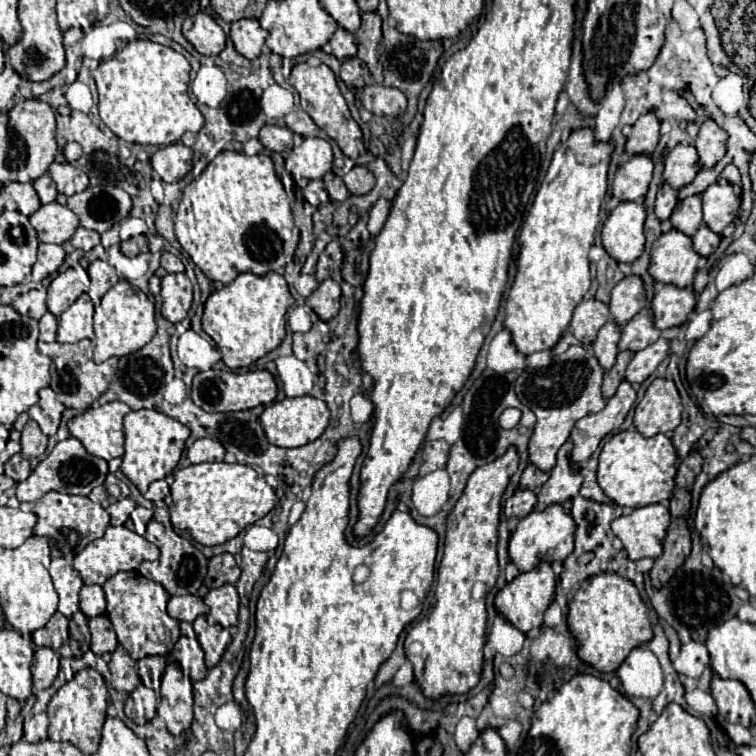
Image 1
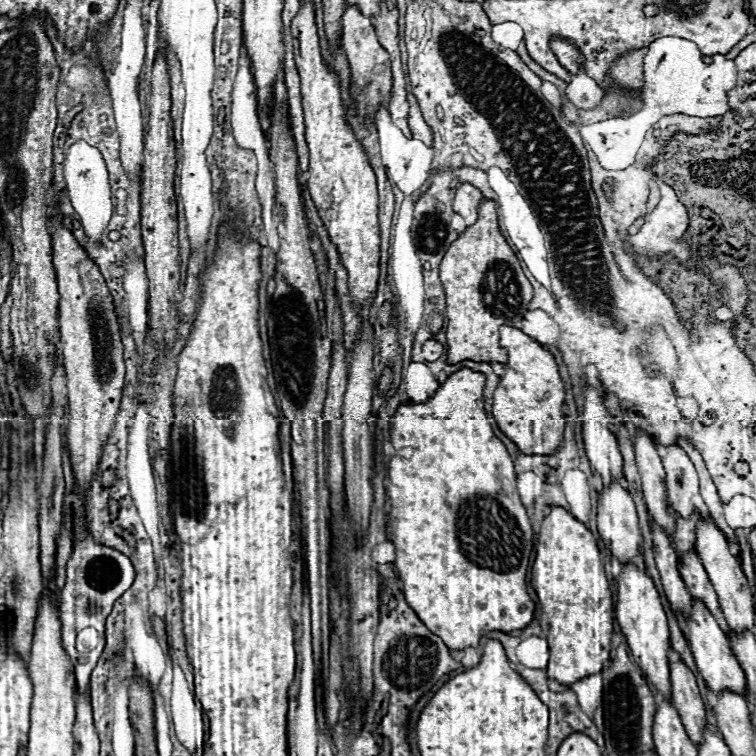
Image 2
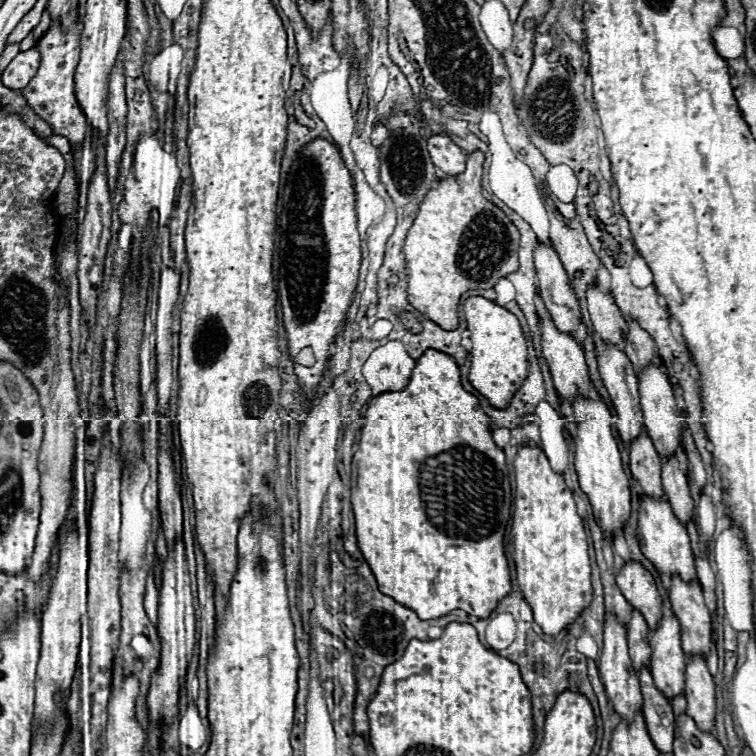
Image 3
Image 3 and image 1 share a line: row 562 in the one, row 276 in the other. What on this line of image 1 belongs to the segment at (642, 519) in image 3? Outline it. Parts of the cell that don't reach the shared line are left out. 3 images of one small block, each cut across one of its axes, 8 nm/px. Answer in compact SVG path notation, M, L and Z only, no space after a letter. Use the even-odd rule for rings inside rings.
M664 232L652 246L650 274L656 282L686 288L692 284L700 256L692 248L692 238L684 232Z

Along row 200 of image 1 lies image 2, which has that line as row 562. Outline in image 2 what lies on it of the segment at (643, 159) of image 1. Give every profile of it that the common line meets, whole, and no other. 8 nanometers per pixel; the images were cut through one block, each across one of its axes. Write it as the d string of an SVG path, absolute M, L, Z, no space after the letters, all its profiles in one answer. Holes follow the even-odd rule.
M610 482L608 486L602 486L600 498L598 498L598 532L604 542L604 546L612 552L612 556L620 562L634 562L638 550L642 548L642 534L638 528L638 516L634 508L634 500L628 494L626 488L622 488L620 482Z

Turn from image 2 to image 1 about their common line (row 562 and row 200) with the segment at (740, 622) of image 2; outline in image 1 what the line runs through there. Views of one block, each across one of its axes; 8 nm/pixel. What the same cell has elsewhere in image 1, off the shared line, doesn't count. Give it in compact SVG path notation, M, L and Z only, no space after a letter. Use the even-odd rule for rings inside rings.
M716 182L708 186L706 192L702 192L702 204L704 204L704 224L718 234L730 222L734 222L740 210L740 198L734 194L732 184L728 182Z

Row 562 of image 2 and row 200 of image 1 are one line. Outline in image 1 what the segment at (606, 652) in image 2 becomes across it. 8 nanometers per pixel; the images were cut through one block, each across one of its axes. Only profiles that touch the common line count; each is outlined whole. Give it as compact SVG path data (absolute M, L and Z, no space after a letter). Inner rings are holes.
M578 128L574 130L566 142L558 146L552 156L552 164L546 172L544 182L540 184L532 208L524 220L520 232L520 256L518 256L518 272L514 284L508 294L506 302L506 320L504 326L512 332L512 340L516 348L530 356L532 352L550 350L556 346L558 338L566 332L574 308L580 304L584 294L590 288L590 262L588 252L594 244L594 234L598 232L600 224L600 204L606 196L606 174L610 166L610 158L614 152L612 142L598 142L594 138L592 128Z

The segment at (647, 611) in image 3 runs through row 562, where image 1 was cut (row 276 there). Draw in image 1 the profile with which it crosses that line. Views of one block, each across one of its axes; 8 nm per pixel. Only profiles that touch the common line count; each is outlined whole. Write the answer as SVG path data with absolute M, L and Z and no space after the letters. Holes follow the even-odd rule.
M624 276L612 290L610 312L618 324L626 324L646 306L646 290L640 276Z

